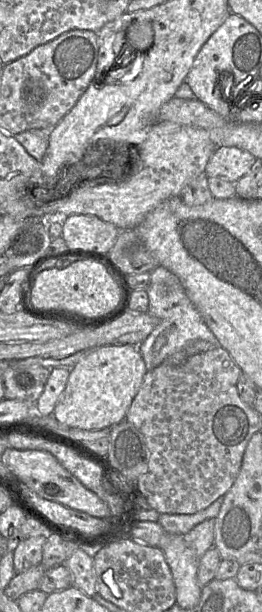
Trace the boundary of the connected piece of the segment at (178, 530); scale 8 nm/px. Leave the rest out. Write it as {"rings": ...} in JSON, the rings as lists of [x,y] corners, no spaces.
{"rings":[[[224,496],[219,497],[207,508],[194,514],[160,514],[157,522],[168,534],[185,535],[204,520],[215,519],[223,499]]]}

